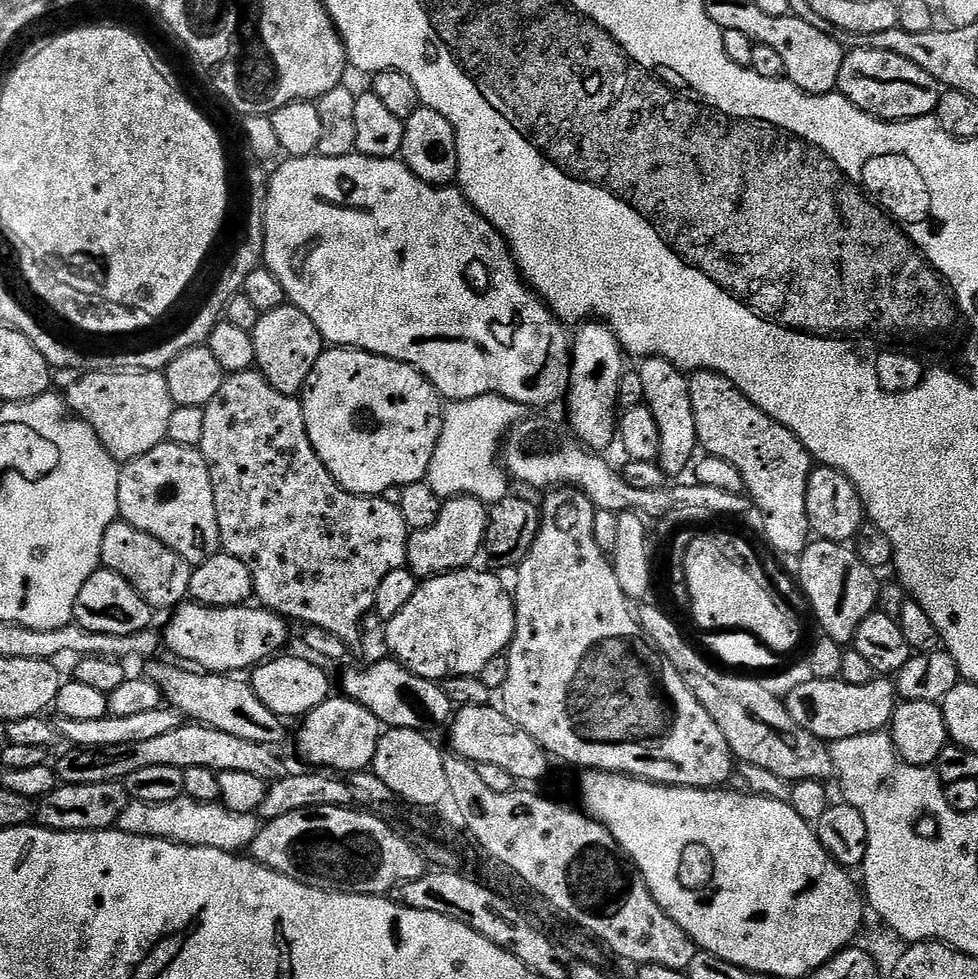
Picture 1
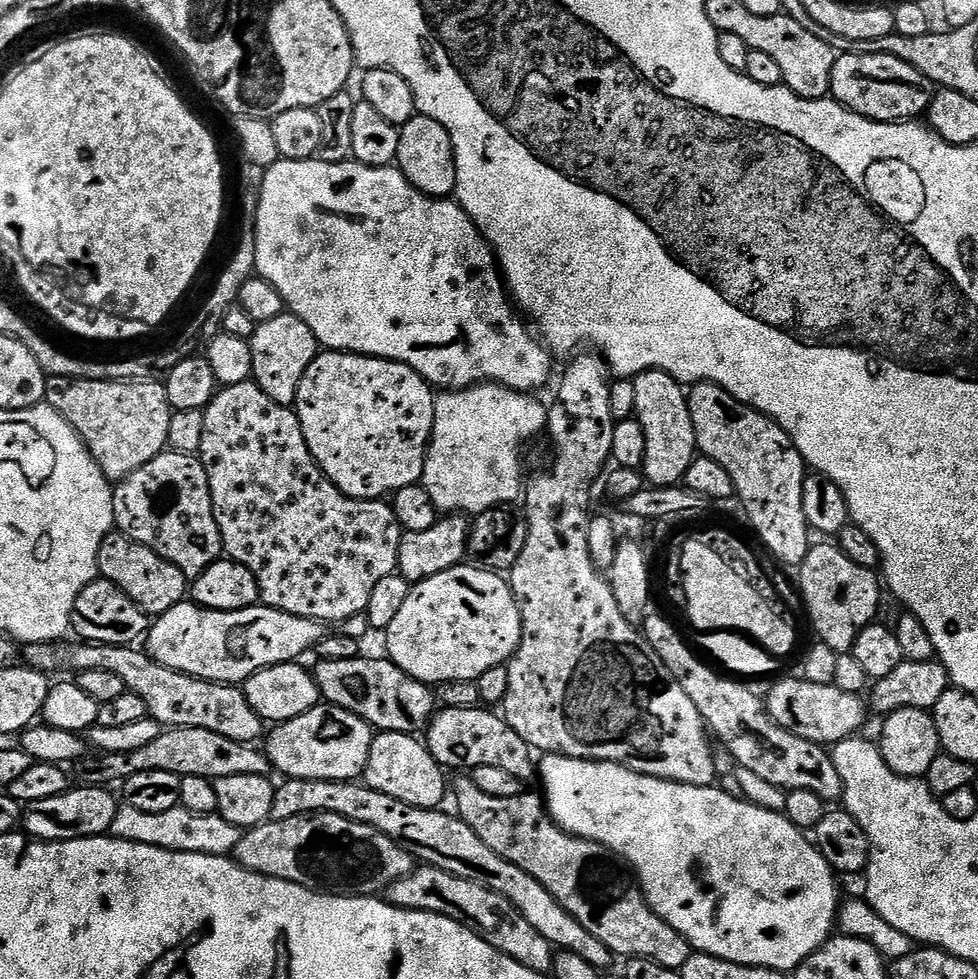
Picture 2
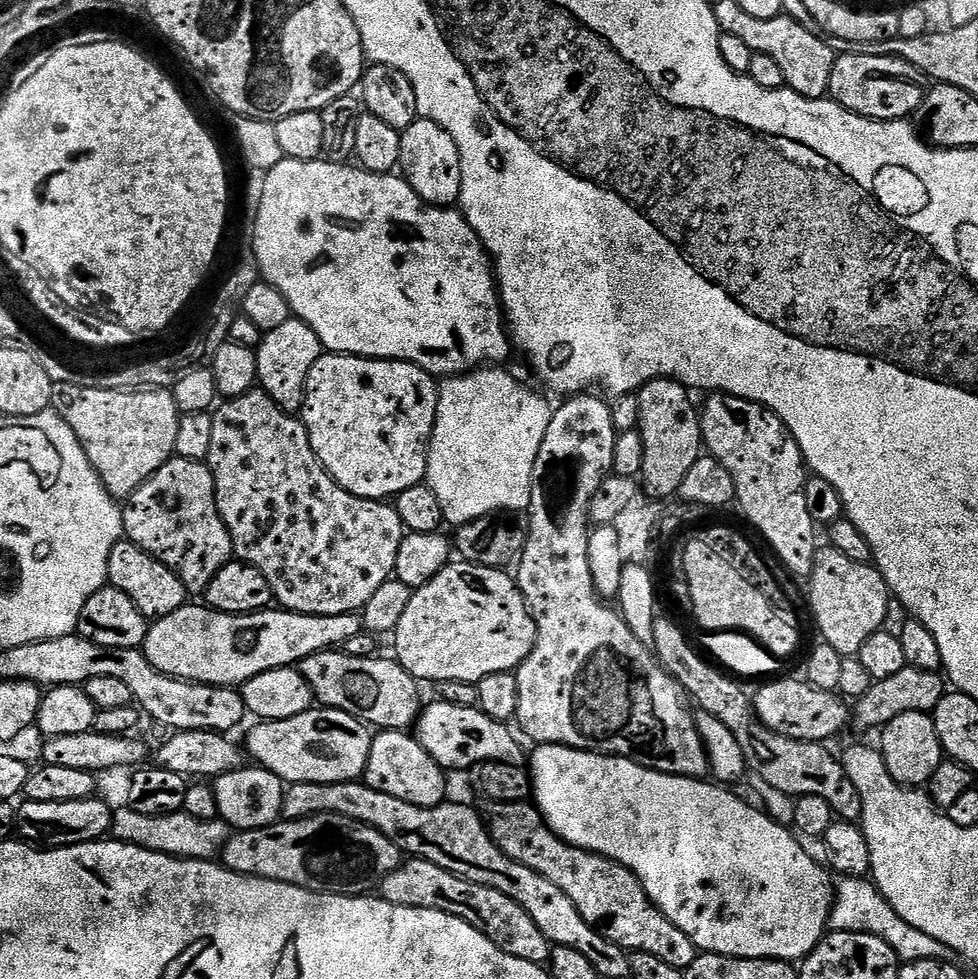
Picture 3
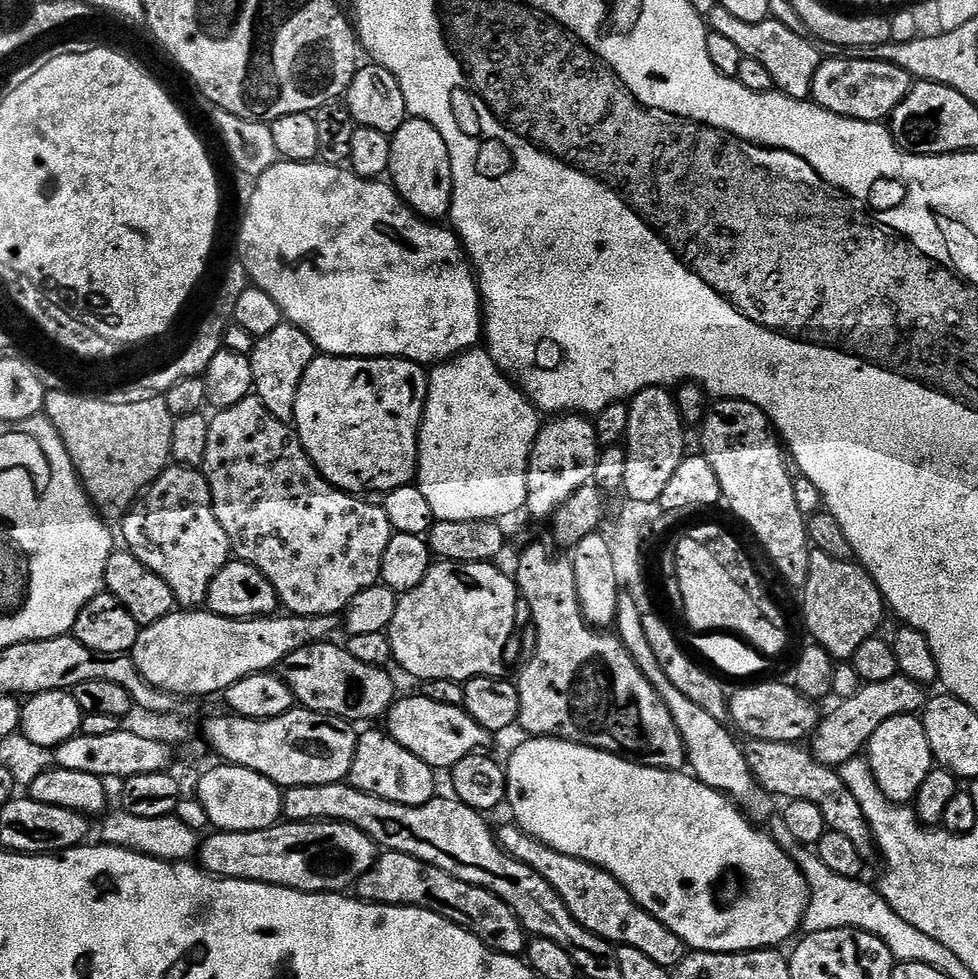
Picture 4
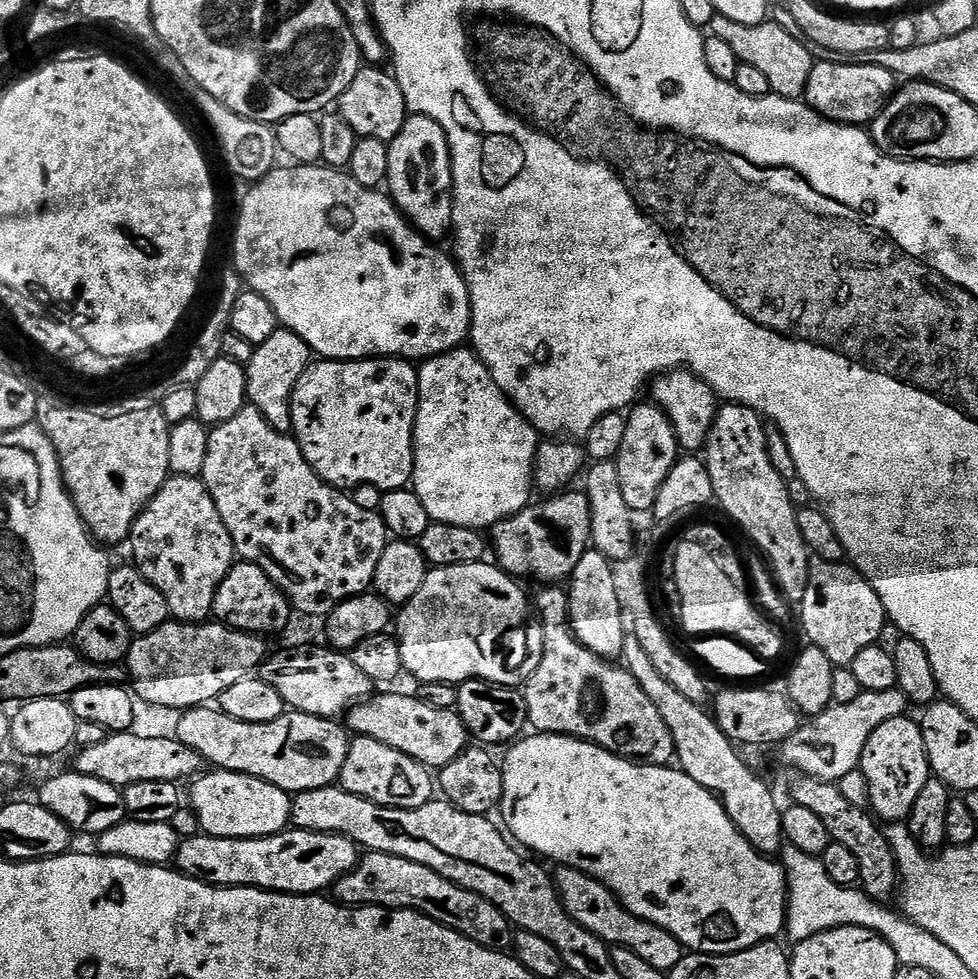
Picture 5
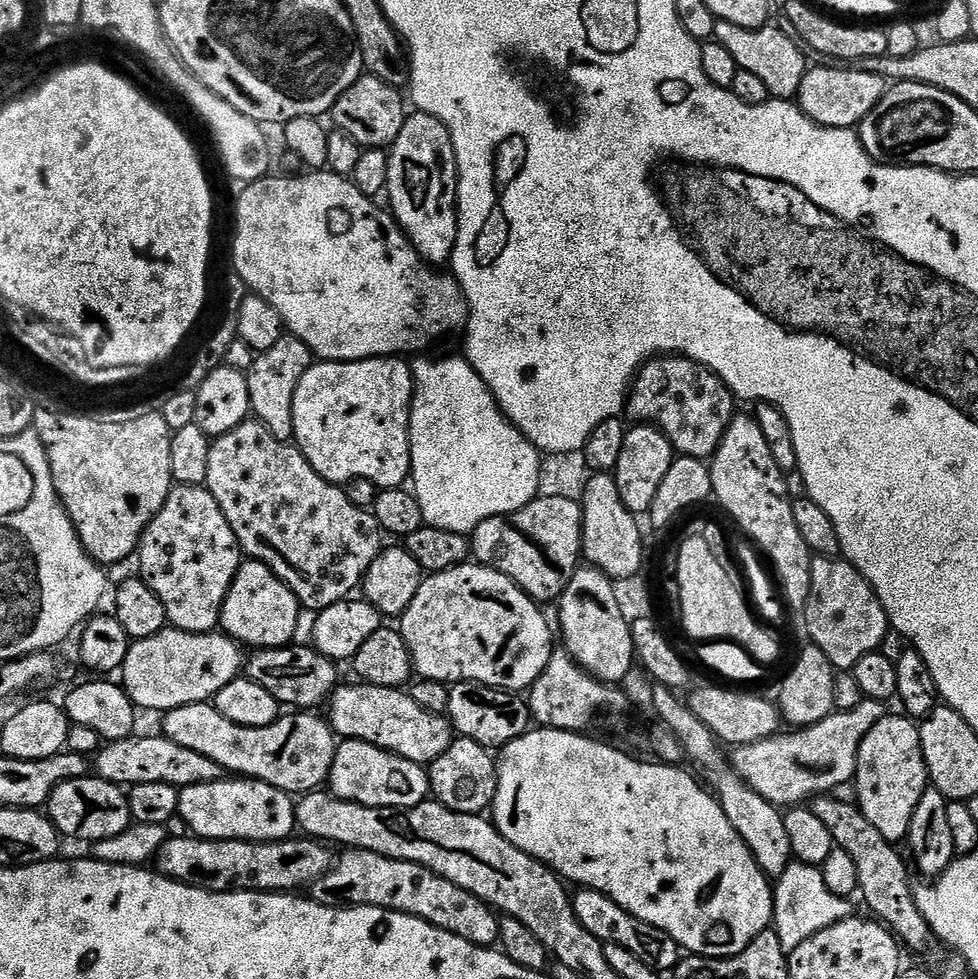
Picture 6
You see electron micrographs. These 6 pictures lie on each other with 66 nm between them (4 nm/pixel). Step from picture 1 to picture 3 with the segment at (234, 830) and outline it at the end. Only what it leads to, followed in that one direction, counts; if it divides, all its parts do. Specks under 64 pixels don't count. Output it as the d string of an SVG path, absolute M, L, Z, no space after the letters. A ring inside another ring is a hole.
M127 806L118 807L112 814L111 839L121 840L123 844L142 846L146 850L161 852L167 856L177 856L183 860L215 861L221 855L228 840L230 829L223 820L199 820L186 811L166 813L164 816L138 814Z

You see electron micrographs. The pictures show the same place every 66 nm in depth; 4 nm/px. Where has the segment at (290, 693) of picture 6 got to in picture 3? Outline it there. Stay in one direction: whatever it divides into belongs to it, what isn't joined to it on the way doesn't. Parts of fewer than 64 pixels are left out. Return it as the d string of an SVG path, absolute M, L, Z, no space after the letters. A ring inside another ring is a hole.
M343 650L330 652L319 652L310 654L310 658L301 660L298 671L308 683L315 703L325 708L342 710L350 714L360 723L371 726L376 730L406 730L409 729L422 710L420 704L420 692L418 681L410 675L407 670L397 663L395 659L376 660L375 655L371 656L348 656Z

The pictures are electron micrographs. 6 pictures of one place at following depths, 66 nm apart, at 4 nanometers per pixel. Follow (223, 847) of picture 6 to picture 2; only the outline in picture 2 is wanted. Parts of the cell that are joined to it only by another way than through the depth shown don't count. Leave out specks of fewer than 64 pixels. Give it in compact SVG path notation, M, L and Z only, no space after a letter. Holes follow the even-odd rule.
M307 812L304 816L285 820L269 818L266 823L247 829L241 835L234 851L234 859L237 864L251 872L294 882L312 892L326 892L333 896L375 897L400 876L411 872L414 867L412 853L386 834L382 834L382 830L357 820L342 818L342 814L329 812Z

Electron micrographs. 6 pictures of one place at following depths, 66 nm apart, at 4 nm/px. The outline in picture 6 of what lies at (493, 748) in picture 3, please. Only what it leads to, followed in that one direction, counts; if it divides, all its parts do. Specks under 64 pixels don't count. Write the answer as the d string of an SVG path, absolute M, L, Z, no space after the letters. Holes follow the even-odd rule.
M341 683L330 697L330 727L345 740L365 740L415 764L431 766L451 746L454 729L443 715L424 709L407 691L373 684Z

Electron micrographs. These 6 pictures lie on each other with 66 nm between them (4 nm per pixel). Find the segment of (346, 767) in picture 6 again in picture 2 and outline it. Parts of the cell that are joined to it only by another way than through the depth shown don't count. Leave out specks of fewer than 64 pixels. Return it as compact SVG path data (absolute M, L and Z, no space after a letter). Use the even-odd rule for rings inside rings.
M376 732L372 737L370 758L366 762L362 780L369 788L378 790L382 794L390 794L390 798L394 798L398 802L406 802L412 808L436 810L443 805L440 803L444 800L444 792L446 796L449 791L450 784L447 779L444 781L445 769L432 757L427 743L423 739L416 739L420 738L406 732Z

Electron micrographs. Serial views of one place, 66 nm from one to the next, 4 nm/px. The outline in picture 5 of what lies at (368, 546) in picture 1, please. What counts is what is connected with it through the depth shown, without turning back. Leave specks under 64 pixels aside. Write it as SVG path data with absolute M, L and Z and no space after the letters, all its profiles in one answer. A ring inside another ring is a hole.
M246 406L242 410L238 410L238 414L234 414L234 418L215 425L209 431L206 466L202 479L206 490L210 490L210 498L214 498L214 506L218 506L218 514L222 518L226 530L230 530L230 538L236 547L237 557L241 561L259 566L282 589L284 595L288 597L288 603L297 613L305 612L308 616L327 617L328 613L333 612L342 602L360 596L373 587L378 562L382 558L386 546L390 543L390 533L384 524L384 519L380 517L379 511L375 507L363 508L358 501L348 497L351 495L347 491L333 488L331 484L324 481L310 466L310 462L306 462L295 435L274 430L274 426L270 426L270 422L266 422L266 418L262 418L262 410Z

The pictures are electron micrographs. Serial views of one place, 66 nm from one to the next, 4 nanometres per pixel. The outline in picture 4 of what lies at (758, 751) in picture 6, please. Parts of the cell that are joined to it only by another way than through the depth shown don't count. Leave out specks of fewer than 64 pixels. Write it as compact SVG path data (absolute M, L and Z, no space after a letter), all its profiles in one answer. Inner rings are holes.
M905 676L890 678L890 682L865 684L858 694L849 700L839 701L832 713L821 719L818 731L811 737L810 751L816 759L829 768L839 769L847 760L857 759L865 751L868 739L886 722L895 716L910 716L924 711L925 685L916 684Z

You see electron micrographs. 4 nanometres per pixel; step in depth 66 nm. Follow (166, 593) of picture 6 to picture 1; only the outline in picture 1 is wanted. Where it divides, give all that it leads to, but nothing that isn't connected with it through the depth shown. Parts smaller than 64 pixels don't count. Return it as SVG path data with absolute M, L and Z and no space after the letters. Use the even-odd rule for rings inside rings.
M167 442L154 446L150 454L127 461L120 469L118 482L119 519L125 520L138 530L146 530L158 542L162 542L174 554L178 554L190 565L206 562L221 551L218 518L214 510L214 486L210 482L210 470L199 448L187 448Z

